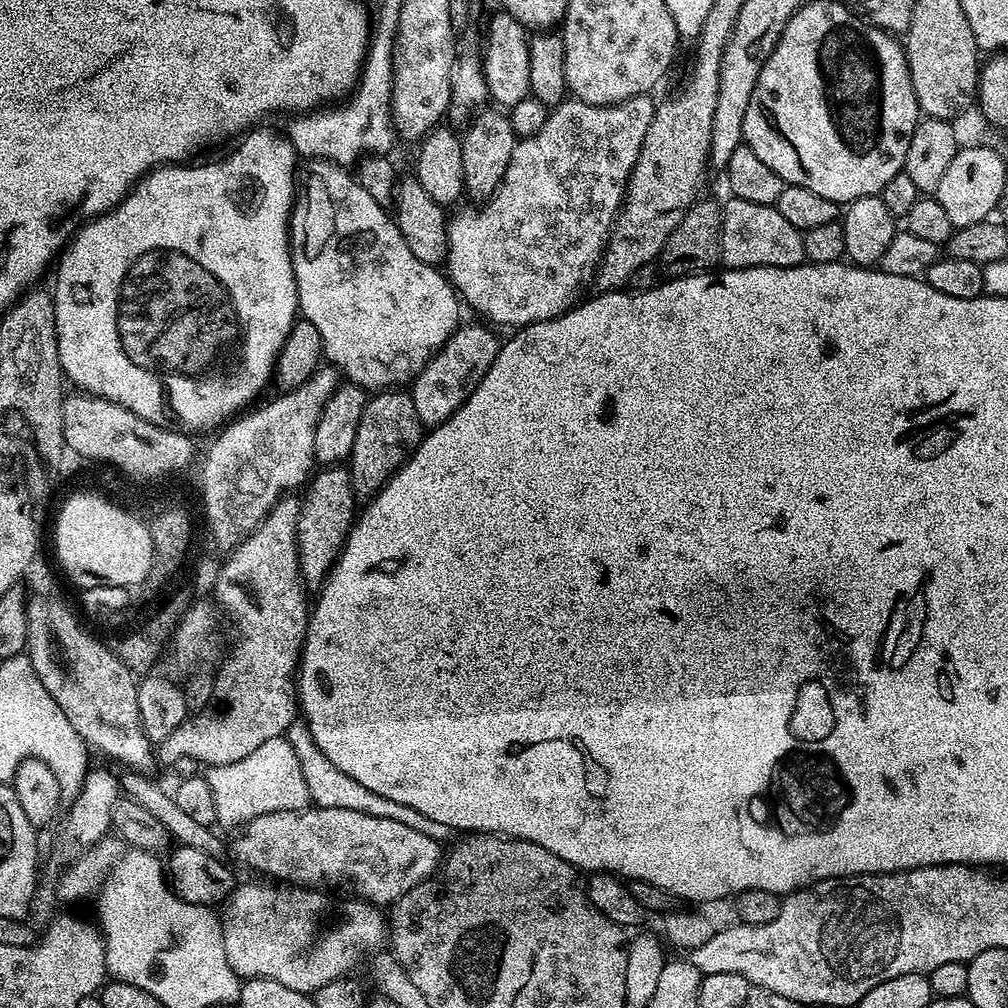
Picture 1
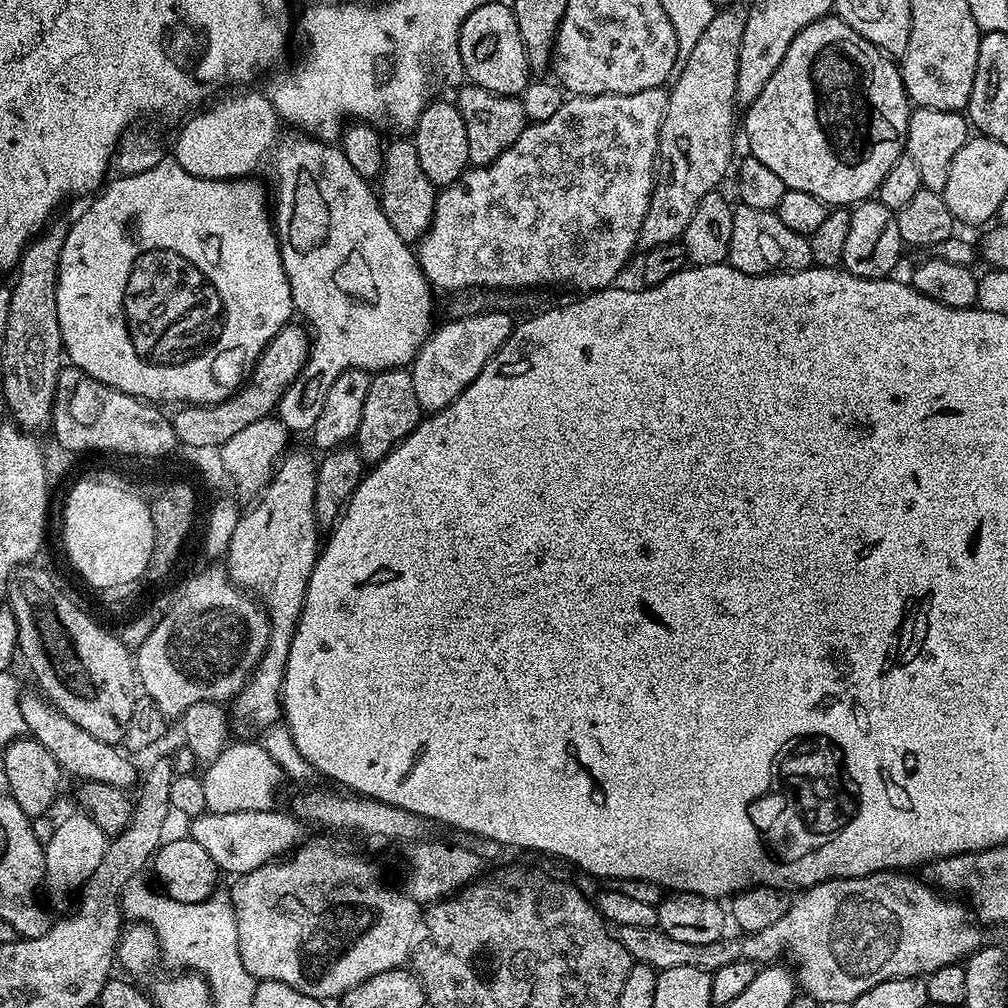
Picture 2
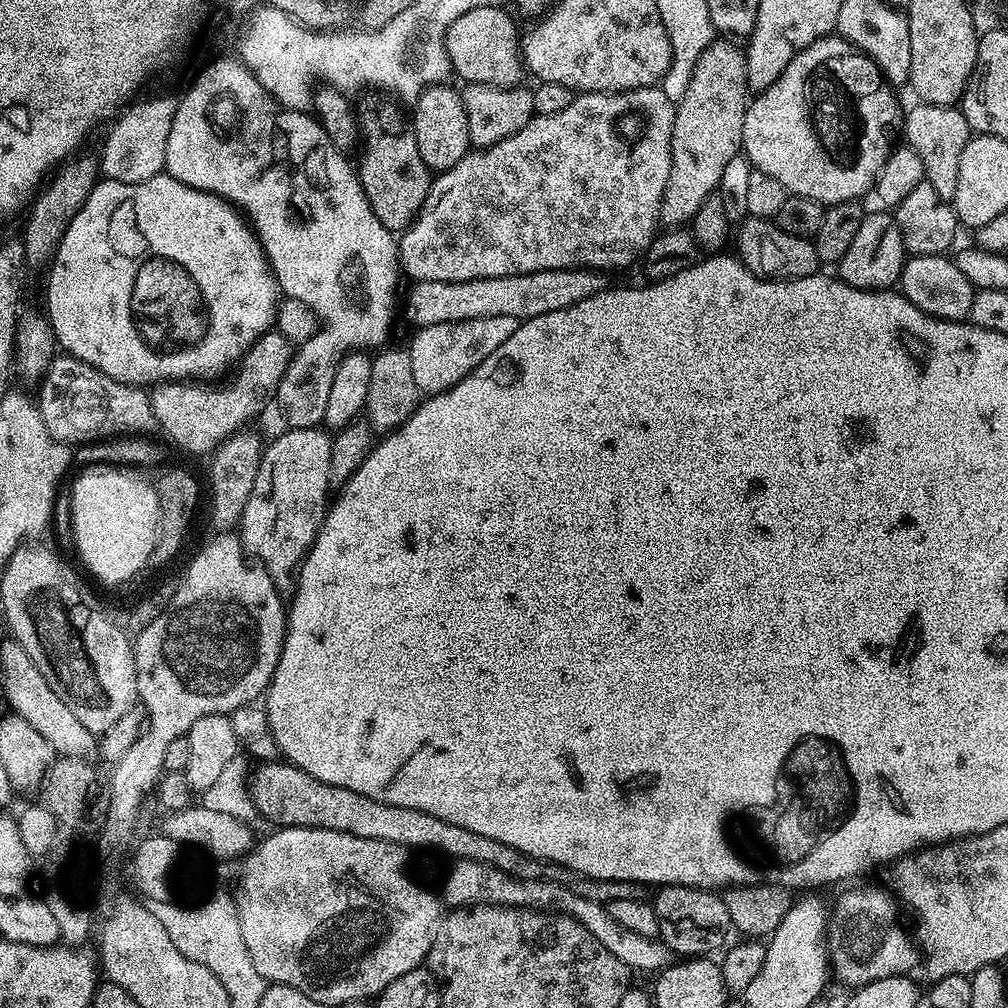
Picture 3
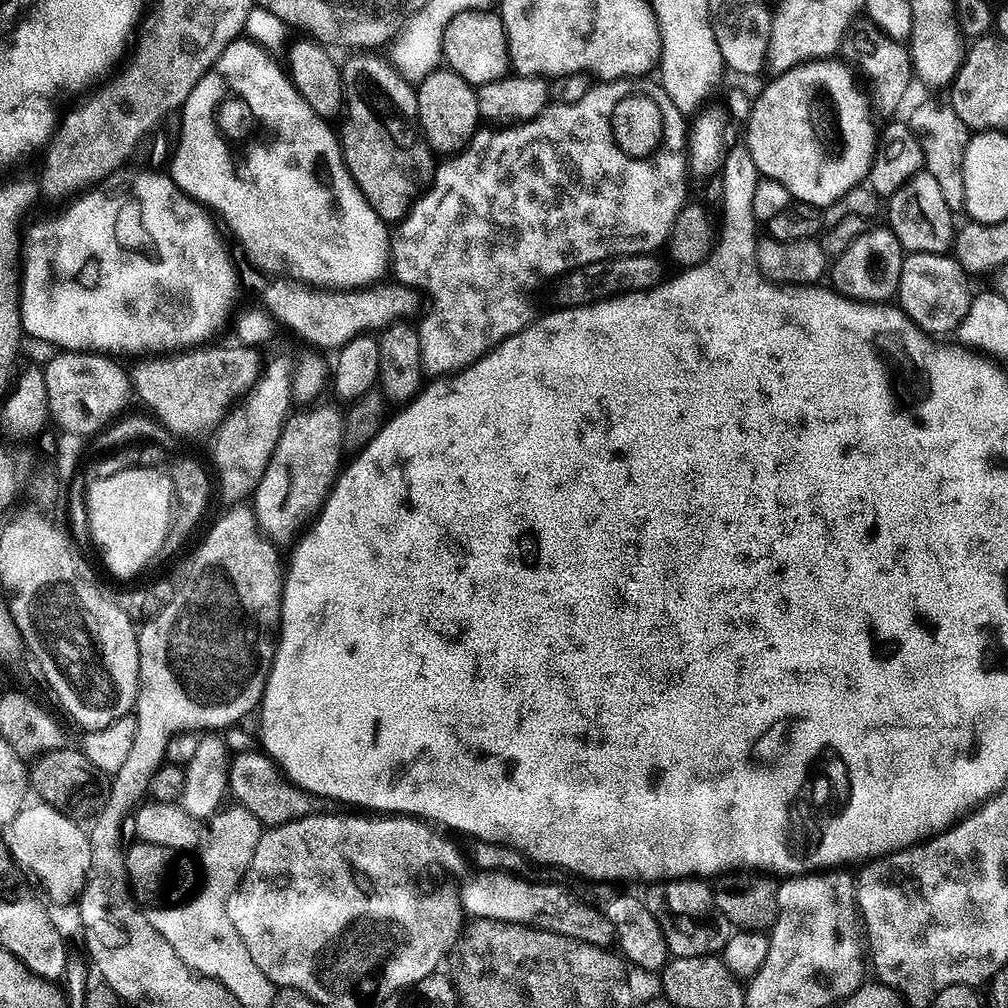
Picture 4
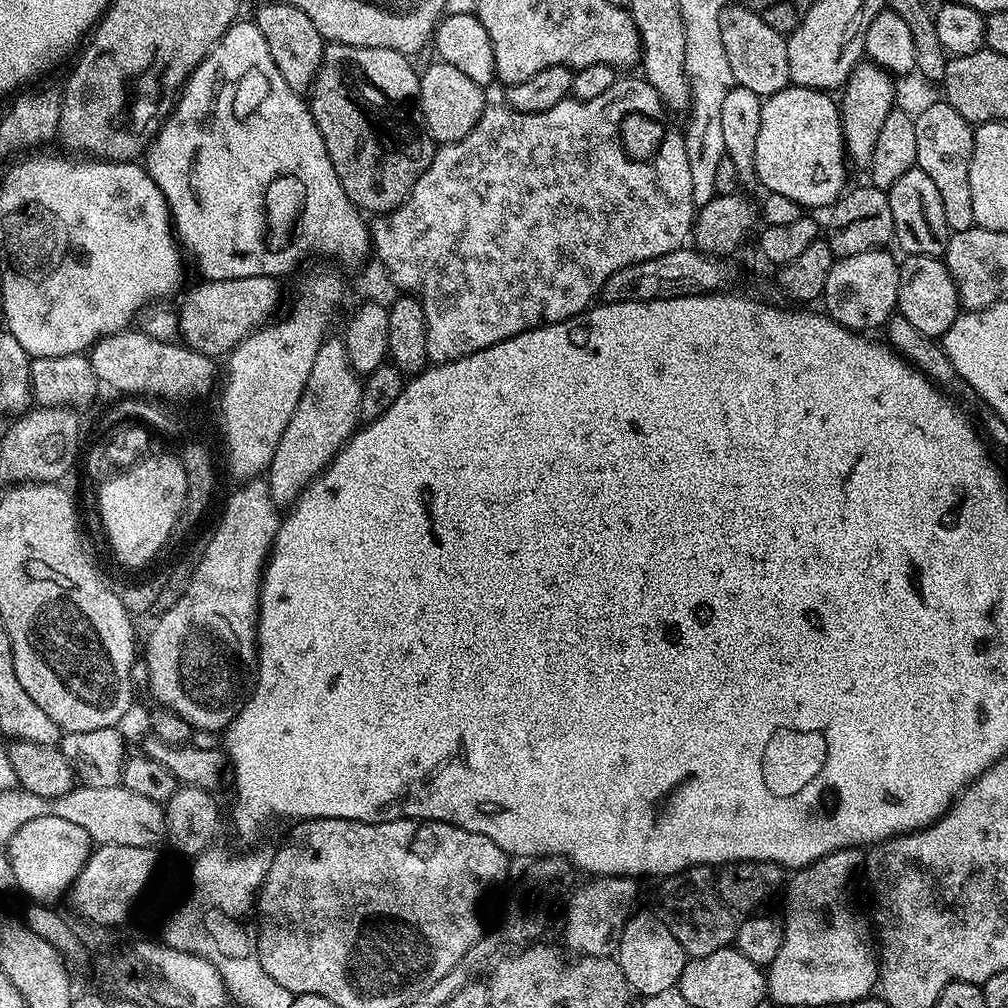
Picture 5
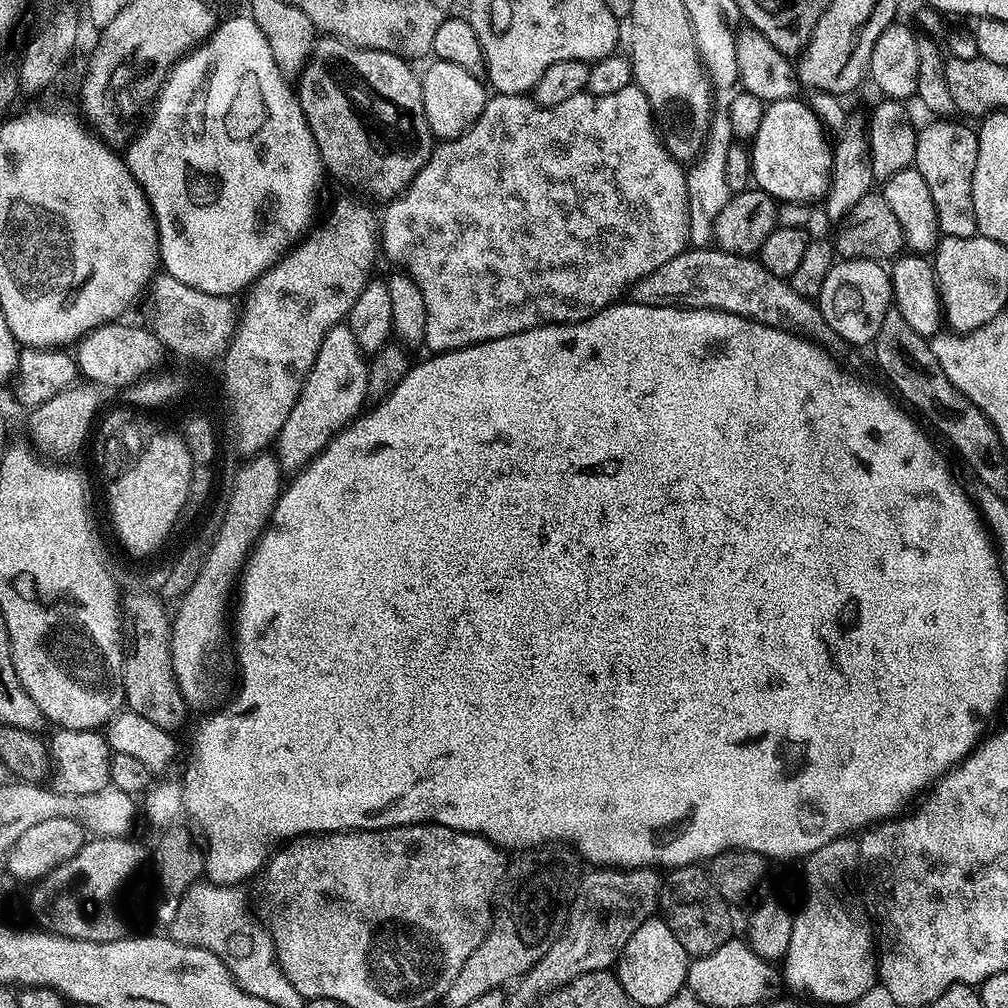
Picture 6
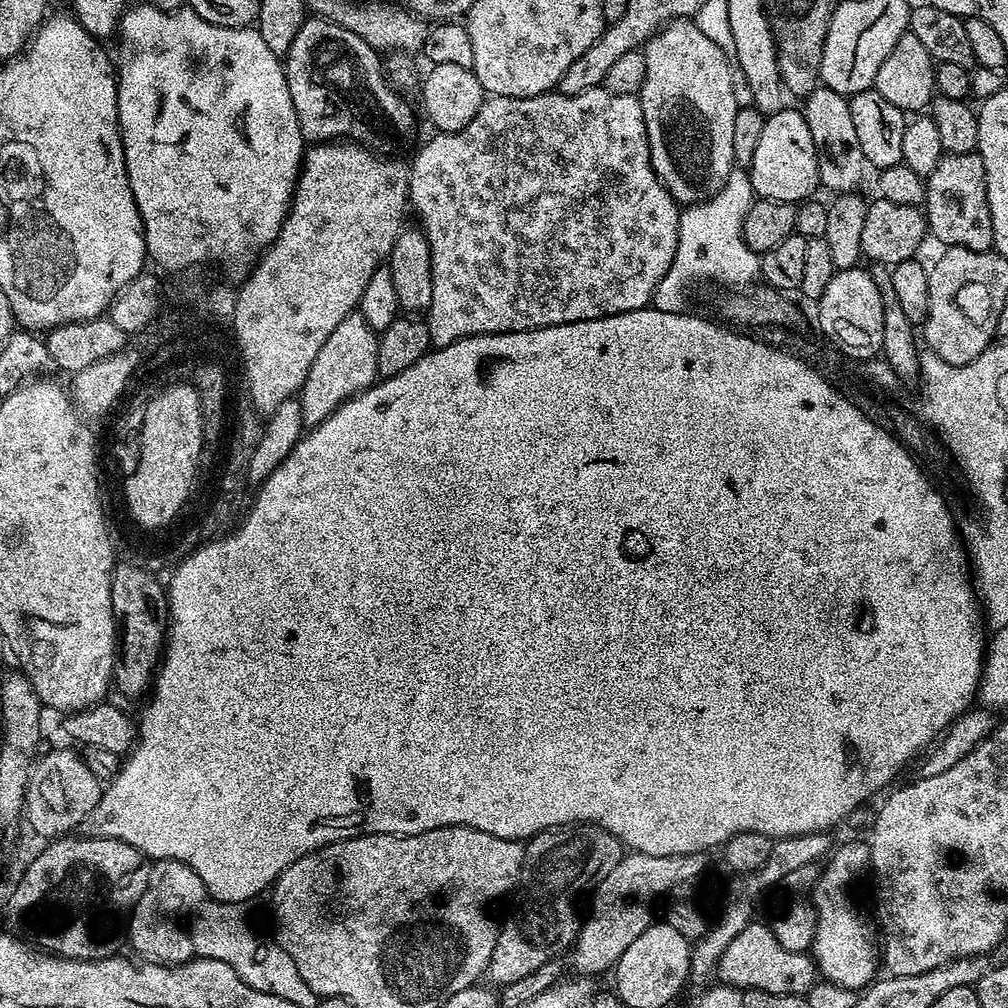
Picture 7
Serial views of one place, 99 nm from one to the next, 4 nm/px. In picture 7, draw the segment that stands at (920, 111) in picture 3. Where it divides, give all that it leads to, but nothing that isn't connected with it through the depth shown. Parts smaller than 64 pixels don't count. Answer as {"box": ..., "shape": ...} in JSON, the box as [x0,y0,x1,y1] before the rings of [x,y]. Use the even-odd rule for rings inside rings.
{"box":[922,150,994,252],"shape":[[[969,150],[962,154],[944,154],[926,177],[922,211],[928,222],[931,239],[941,240],[949,248],[965,248],[986,252],[992,248],[994,226],[990,226],[990,202],[986,202],[986,166],[982,166],[980,153]]]}

